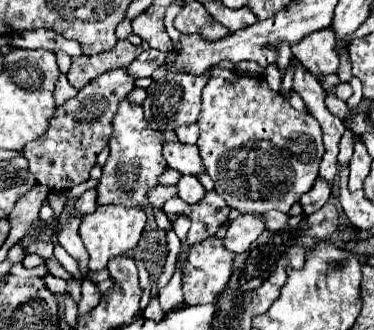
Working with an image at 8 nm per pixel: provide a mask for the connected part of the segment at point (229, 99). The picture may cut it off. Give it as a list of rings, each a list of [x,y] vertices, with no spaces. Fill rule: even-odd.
[[[210,67],[210,81],[202,89],[202,113],[198,117],[200,137],[196,141],[206,165],[208,175],[214,181],[214,191],[228,203],[228,207],[240,213],[266,213],[270,209],[288,213],[290,207],[312,189],[318,177],[318,165],[324,155],[322,129],[314,117],[300,113],[276,91],[272,91],[264,77],[244,77],[230,69]]]

